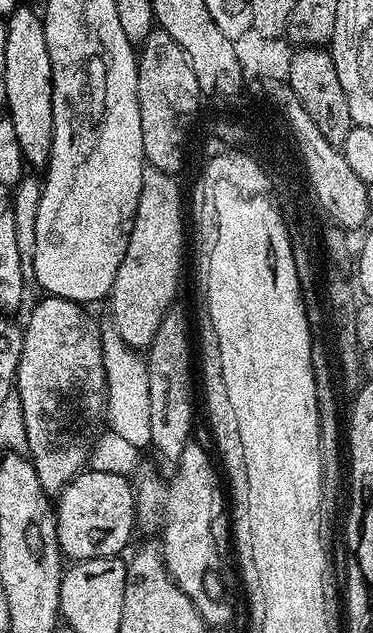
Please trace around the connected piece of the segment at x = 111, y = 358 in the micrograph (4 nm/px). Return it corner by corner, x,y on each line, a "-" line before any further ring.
104,332
103,369
107,372
107,391
105,406
107,417
111,420
110,428
117,435
129,439
133,447
143,451
151,445
151,428
149,427
149,375
146,360
130,345
125,344
118,333

